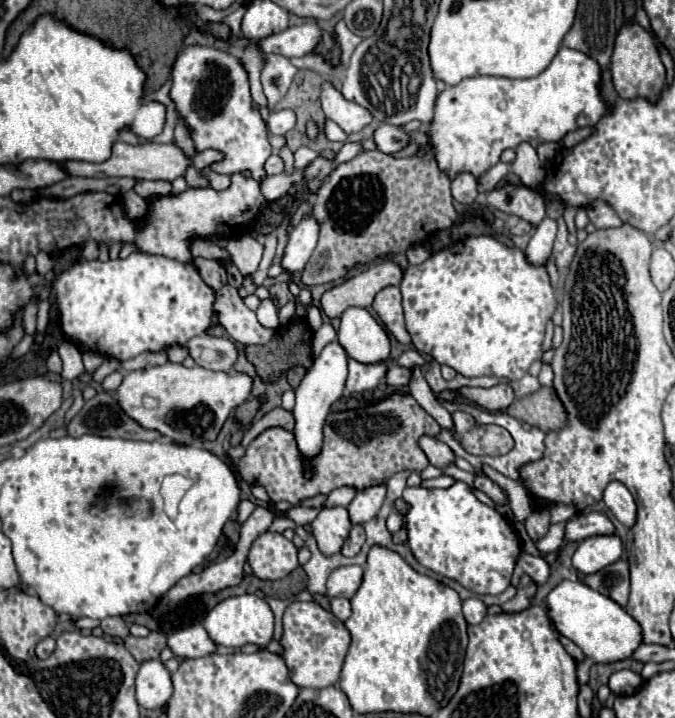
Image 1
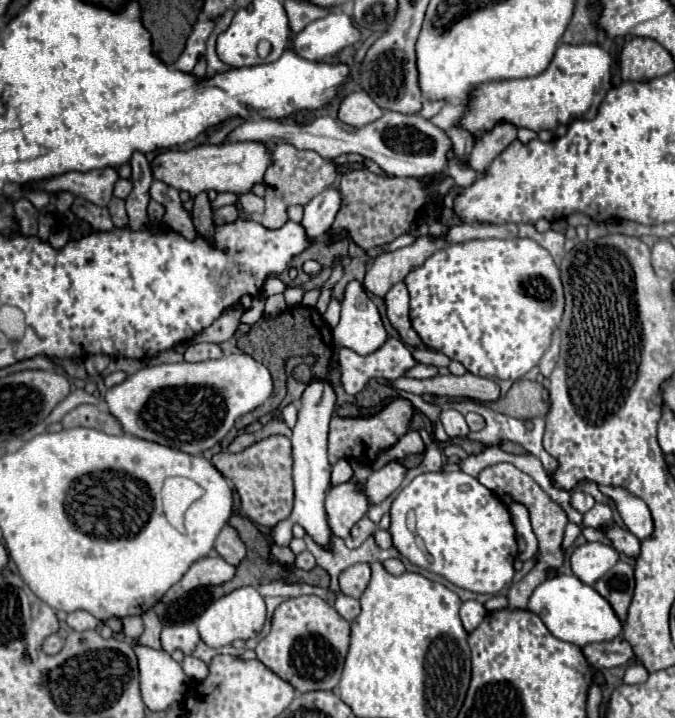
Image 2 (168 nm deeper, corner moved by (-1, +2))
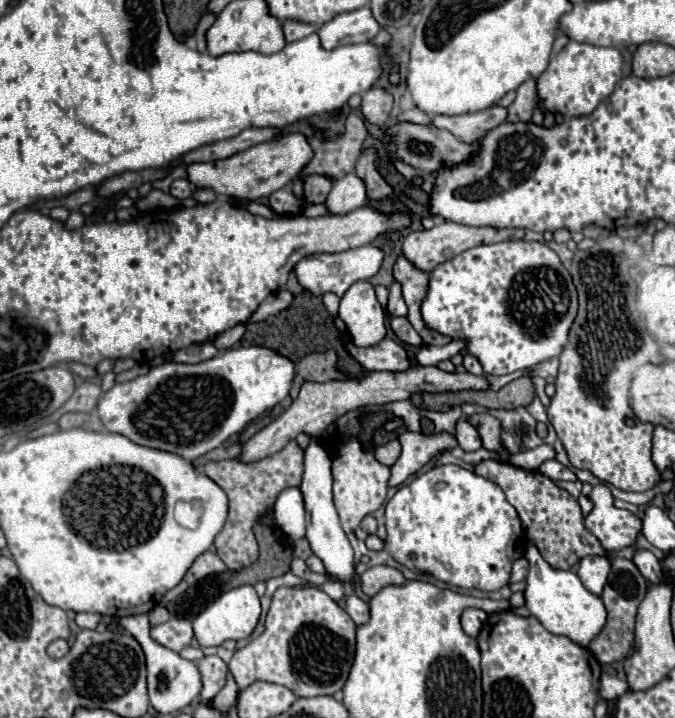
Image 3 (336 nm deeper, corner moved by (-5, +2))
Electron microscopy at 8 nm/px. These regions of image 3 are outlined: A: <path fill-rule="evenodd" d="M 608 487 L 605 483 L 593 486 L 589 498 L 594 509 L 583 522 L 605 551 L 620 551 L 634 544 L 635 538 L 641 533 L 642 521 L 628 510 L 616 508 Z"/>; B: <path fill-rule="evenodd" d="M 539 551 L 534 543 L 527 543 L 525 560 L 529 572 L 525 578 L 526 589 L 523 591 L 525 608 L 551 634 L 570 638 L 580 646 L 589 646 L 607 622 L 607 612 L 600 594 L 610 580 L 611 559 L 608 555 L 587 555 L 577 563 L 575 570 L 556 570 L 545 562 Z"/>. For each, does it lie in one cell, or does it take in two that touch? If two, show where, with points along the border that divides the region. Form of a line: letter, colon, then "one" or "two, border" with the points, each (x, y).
A: one
B: two, border (575, 569), (581, 583), (588, 590), (600, 596)

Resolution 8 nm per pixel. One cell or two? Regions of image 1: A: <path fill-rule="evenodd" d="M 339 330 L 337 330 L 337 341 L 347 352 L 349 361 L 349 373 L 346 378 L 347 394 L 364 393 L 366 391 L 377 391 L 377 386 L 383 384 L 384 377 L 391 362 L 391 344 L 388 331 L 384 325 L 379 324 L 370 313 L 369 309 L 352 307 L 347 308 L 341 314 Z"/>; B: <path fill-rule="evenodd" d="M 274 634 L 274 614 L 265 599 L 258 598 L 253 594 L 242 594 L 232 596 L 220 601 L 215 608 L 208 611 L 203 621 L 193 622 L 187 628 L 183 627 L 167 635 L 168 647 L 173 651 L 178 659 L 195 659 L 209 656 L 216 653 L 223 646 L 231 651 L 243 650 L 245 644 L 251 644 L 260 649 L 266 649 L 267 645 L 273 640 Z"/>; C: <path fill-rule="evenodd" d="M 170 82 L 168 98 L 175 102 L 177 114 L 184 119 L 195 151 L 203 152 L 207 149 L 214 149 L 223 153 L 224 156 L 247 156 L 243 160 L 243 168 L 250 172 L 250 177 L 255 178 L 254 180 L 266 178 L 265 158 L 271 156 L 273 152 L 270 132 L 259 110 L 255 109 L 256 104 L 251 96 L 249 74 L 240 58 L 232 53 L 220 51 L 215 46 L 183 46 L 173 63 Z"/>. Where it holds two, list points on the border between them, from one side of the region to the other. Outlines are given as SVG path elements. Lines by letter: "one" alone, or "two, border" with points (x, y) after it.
A: two, border (350, 359), (356, 359), (362, 363), (388, 362)
B: two, border (203, 621), (204, 629), (219, 648)
C: one

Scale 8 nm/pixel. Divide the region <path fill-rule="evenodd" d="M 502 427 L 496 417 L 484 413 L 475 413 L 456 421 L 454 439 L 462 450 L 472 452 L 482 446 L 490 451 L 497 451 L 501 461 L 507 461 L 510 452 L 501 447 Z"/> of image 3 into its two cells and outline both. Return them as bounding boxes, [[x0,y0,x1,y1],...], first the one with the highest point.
[[466,410,510,461],[453,416,483,452]]

